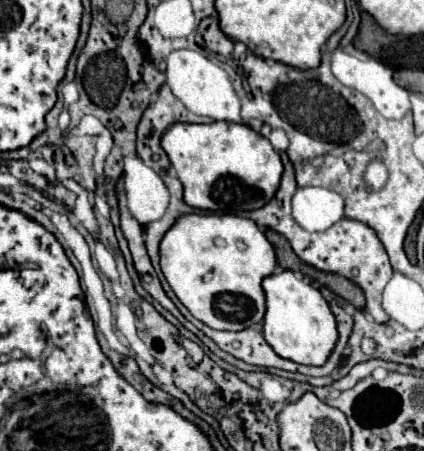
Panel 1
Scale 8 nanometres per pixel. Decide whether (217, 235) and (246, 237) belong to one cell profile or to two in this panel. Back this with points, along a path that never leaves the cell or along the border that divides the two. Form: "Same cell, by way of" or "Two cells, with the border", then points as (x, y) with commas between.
Same cell, by way of (233, 231)

